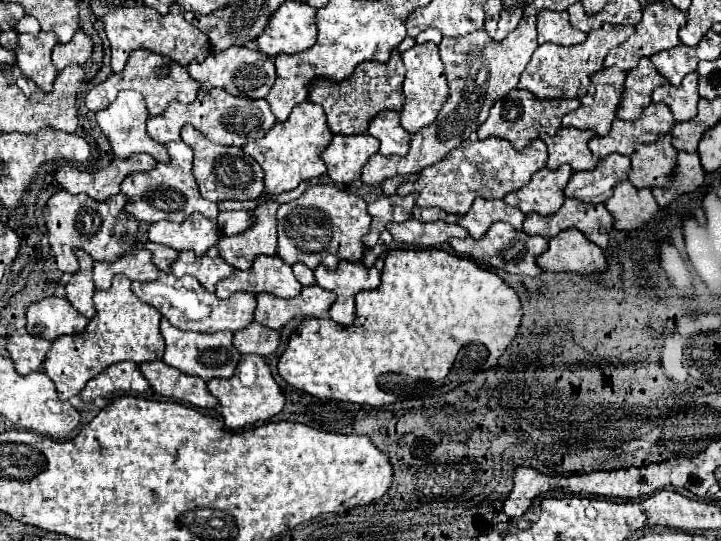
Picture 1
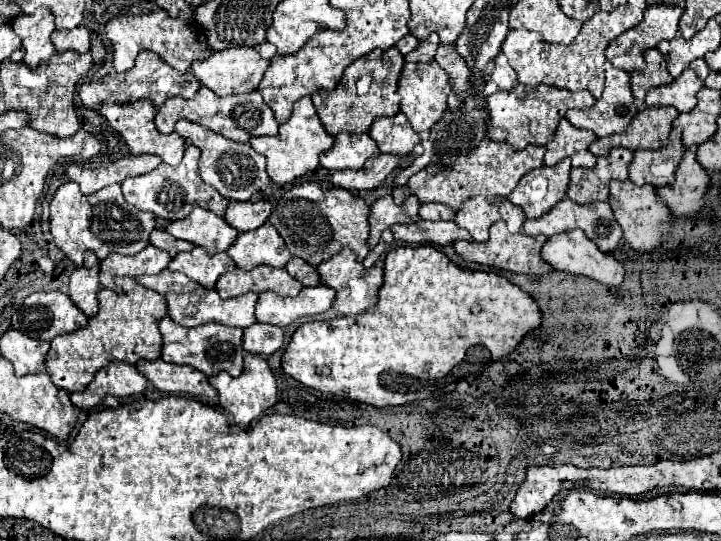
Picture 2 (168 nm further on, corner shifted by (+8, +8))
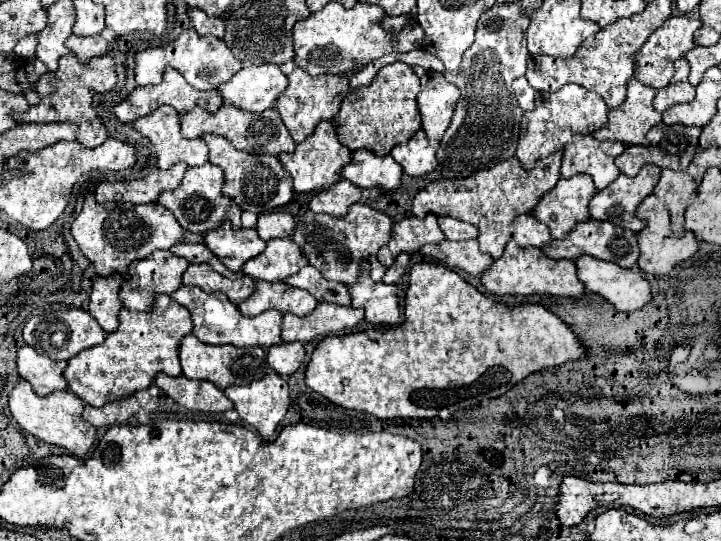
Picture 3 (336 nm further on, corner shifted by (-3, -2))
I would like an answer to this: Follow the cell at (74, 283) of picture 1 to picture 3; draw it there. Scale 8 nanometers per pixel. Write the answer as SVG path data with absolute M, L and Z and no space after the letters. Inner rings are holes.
M120 274L98 276L92 284L88 312L102 326L104 332L114 332L118 328L118 312L122 308L122 302L118 298L120 284L122 284Z

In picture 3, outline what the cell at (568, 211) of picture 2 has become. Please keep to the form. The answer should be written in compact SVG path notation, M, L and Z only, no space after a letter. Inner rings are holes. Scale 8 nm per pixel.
M588 218L580 224L576 224L576 228L572 232L568 232L568 236L546 244L542 252L550 258L568 258L568 260L576 260L582 254L590 254L600 260L616 262L624 268L632 268L632 266L636 266L636 260L638 260L638 242L636 242L636 234L630 230L624 230L612 222L600 222L600 220Z

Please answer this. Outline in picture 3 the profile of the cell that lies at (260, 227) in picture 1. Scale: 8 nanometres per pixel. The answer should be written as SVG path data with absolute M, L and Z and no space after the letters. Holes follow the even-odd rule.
M280 238L280 240L268 240L266 250L248 260L242 272L252 276L254 280L284 282L288 276L296 274L306 264L308 260L302 256L300 248L296 248L294 240Z

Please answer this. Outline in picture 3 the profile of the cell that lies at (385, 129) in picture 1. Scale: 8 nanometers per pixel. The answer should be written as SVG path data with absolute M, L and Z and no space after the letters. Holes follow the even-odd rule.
M418 130L406 144L398 144L392 148L392 158L404 168L410 176L422 176L436 170L436 148L428 142L422 130Z

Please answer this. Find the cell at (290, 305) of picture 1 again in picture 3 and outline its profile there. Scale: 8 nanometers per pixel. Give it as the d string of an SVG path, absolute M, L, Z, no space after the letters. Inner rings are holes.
M320 302L308 316L282 314L282 340L284 342L310 342L328 334L352 330L360 324L364 312L354 306L342 306L332 302Z

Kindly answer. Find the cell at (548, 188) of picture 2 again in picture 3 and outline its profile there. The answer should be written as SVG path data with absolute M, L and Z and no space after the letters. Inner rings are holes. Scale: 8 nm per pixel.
M576 174L560 182L542 196L532 216L546 224L552 238L564 238L578 222L588 220L588 202L596 194L592 178L586 174Z

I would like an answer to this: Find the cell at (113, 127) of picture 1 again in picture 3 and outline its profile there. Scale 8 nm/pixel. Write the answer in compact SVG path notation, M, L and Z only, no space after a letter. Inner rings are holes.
M160 106L150 116L132 122L132 128L146 136L156 148L156 166L170 168L176 162L200 166L208 162L208 146L204 140L188 140L180 136L180 114L172 106Z

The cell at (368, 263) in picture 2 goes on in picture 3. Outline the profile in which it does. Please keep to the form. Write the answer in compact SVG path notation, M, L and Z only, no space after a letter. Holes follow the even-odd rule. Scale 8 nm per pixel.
M392 264L390 266L383 277L383 282L386 284L394 284L394 282L400 282L402 280L402 276L404 276L404 268L402 266L398 266L398 264Z

